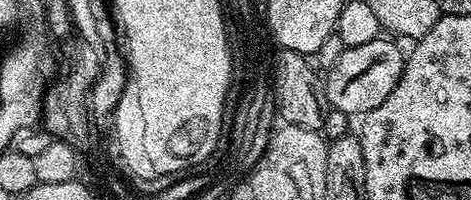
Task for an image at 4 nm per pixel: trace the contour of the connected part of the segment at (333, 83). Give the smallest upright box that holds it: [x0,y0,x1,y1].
[324,38,405,118]

